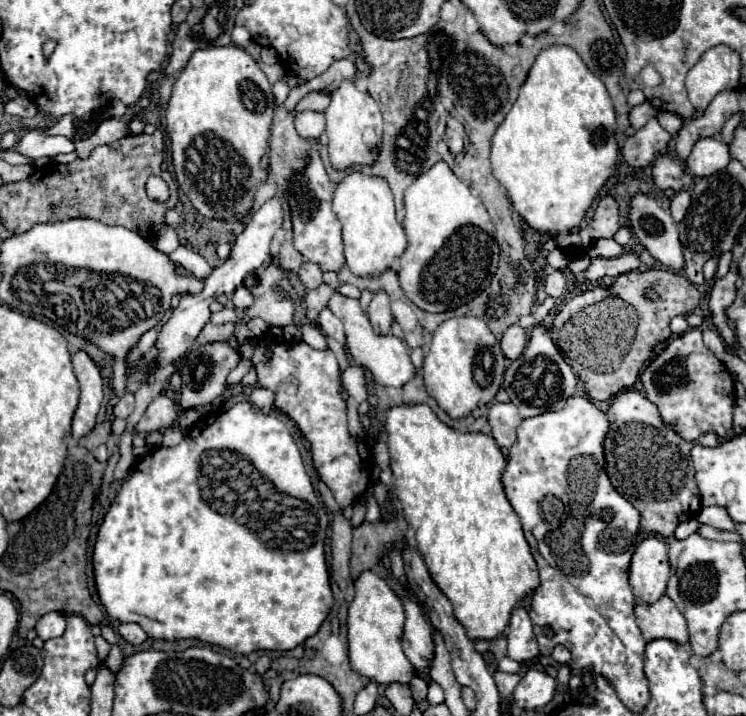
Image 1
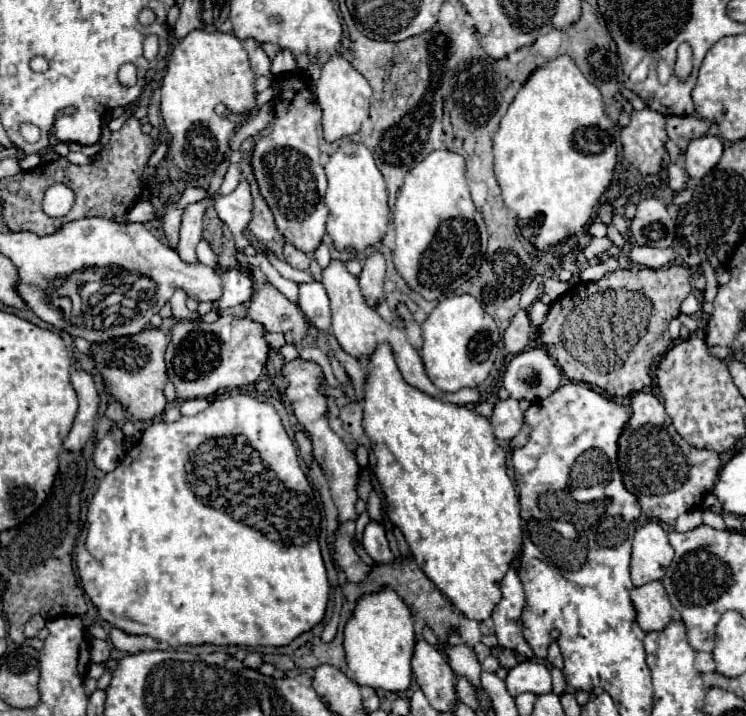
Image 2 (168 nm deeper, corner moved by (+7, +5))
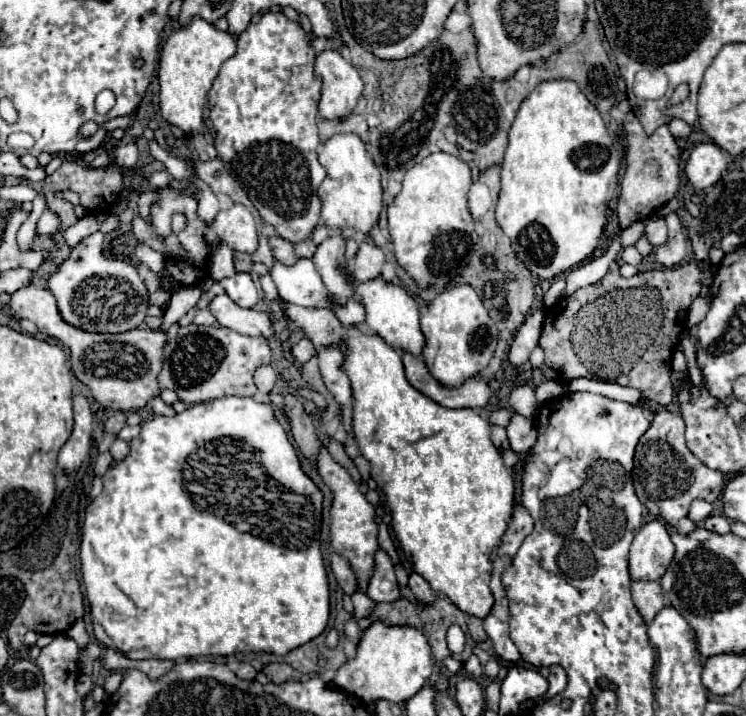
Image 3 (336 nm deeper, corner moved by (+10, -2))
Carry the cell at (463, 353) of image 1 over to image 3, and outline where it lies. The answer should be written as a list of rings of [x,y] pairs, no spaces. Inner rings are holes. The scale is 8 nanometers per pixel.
[[[459,285],[437,295],[421,317],[421,331],[425,335],[423,361],[443,387],[459,387],[467,377],[479,375],[493,359],[497,347],[497,327],[469,285]]]

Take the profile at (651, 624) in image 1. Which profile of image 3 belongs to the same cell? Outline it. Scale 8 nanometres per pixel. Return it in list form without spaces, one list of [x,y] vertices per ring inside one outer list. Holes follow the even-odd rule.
[[[633,581],[631,583],[631,597],[633,597],[633,603],[647,625],[667,605],[667,599],[665,599],[661,585],[657,581]]]

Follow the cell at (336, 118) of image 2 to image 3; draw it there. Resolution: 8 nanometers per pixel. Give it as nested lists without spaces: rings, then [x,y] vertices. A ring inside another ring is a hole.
[[[323,51],[315,59],[315,75],[321,79],[321,119],[345,119],[355,113],[363,95],[363,81],[357,69],[337,51]]]

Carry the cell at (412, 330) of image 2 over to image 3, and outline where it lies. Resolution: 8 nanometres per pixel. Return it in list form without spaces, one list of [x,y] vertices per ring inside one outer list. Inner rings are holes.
[[[381,277],[367,281],[367,283],[357,283],[351,279],[353,289],[361,295],[365,307],[367,307],[367,325],[377,331],[379,337],[383,337],[389,345],[395,345],[403,351],[411,351],[411,355],[421,355],[421,349],[425,345],[425,337],[419,329],[419,309],[413,297],[405,293],[405,289],[385,283]]]

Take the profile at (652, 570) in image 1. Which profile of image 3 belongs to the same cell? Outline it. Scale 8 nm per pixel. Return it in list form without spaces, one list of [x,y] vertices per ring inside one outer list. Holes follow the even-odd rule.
[[[653,519],[635,535],[629,551],[629,575],[635,581],[659,581],[675,553],[665,523]]]

